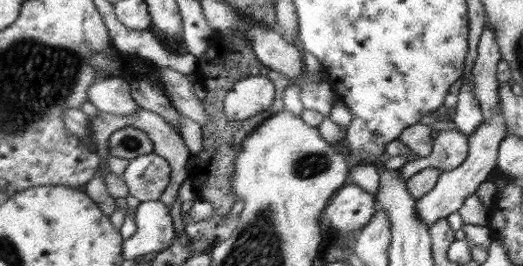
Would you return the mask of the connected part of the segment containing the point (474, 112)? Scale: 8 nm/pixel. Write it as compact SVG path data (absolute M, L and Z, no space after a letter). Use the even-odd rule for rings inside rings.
M463 72L461 80L463 85L461 85L461 91L458 94L457 105L454 106L455 114L453 114L452 121L459 128L458 132L469 138L469 135L473 135L477 128L482 126L484 118L481 107L472 93L474 84L472 84L471 72Z

